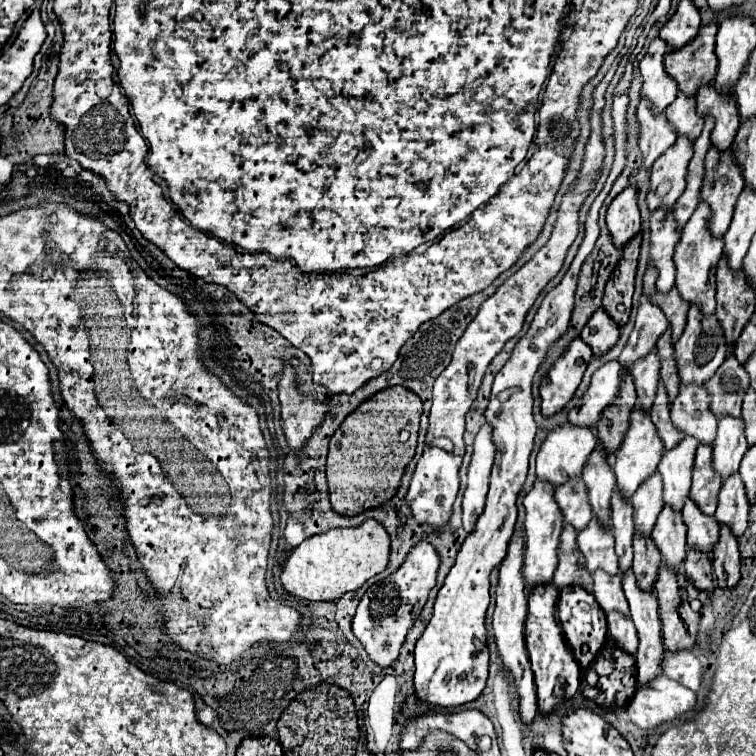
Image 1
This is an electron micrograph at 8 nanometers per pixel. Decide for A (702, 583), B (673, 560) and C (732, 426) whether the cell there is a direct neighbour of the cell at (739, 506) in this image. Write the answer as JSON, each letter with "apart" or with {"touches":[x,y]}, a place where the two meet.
{"A":"apart","B":"apart","C":{"touches":[730,474]}}

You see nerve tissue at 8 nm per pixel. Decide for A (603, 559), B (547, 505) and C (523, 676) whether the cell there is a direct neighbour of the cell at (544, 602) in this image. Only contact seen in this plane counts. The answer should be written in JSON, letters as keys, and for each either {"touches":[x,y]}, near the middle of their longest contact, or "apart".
{"A":"apart","B":{"touches":[538,584]},"C":{"touches":[527,651]}}

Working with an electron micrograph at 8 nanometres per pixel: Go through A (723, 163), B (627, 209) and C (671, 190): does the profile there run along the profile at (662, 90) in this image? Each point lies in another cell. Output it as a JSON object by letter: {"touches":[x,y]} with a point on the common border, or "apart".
{"A":"apart","B":"apart","C":"apart"}

